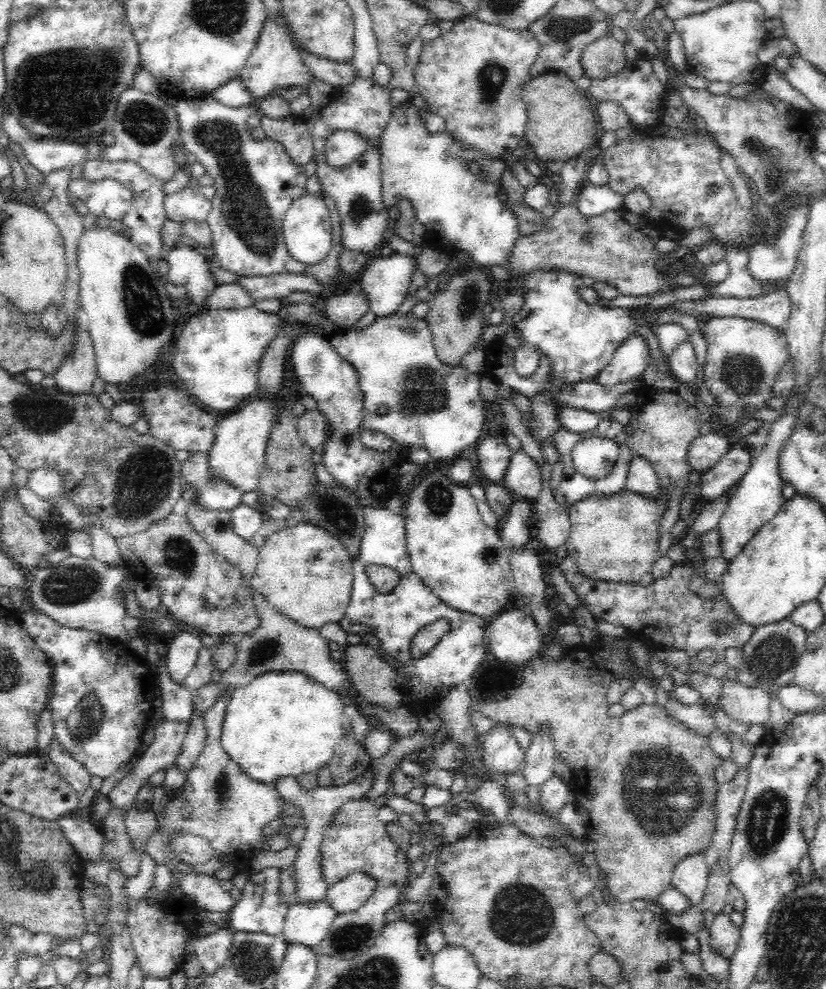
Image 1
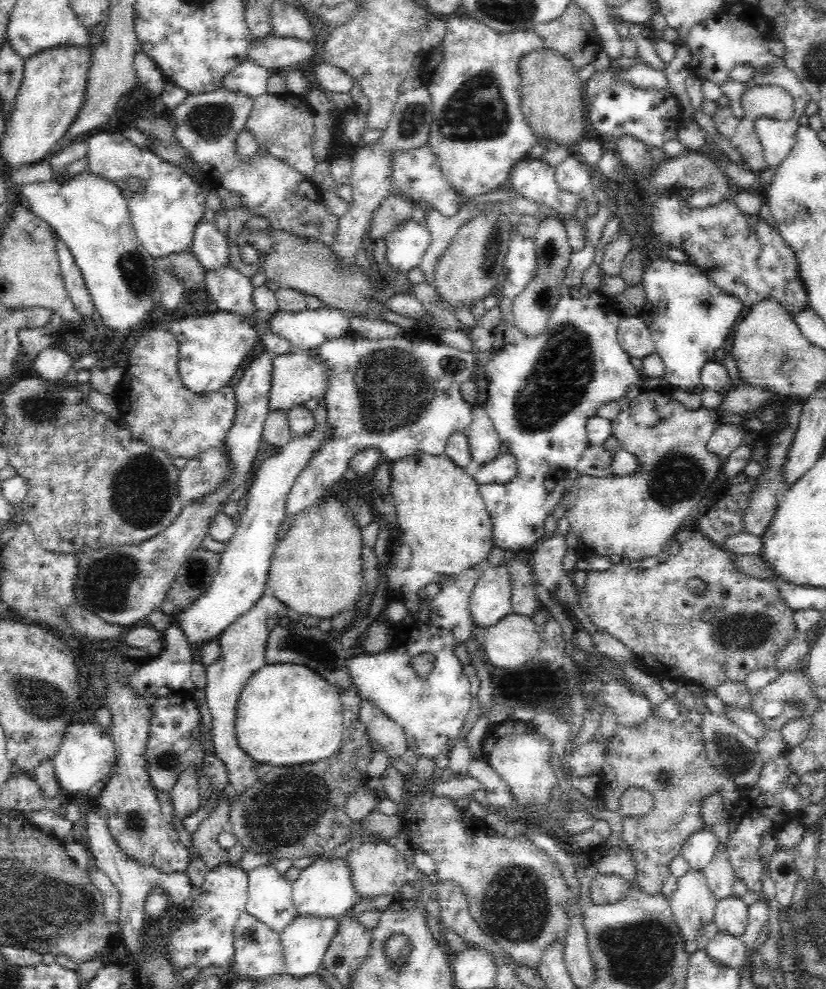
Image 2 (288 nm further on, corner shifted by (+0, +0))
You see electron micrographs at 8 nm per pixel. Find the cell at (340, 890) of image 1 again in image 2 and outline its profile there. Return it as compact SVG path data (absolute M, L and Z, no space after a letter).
M370 840L370 842L364 842L364 844L360 844L360 846L354 846L354 850L346 856L346 860L350 862L350 868L352 868L354 888L356 888L358 896L362 896L362 898L398 892L398 890L408 882L408 878L410 878L402 856L400 856L398 850L396 850L394 846L390 846L388 842Z

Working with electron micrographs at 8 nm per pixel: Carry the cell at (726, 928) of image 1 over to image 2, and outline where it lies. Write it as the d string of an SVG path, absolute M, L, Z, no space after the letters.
M730 896L718 902L716 912L714 912L714 922L718 930L734 934L734 936L742 936L748 924L748 908L750 906L742 898L736 898L736 896Z

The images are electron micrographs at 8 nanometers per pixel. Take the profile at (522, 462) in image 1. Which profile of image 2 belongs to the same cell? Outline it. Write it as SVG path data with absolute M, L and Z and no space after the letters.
M500 454L486 462L476 474L474 474L474 480L480 484L480 486L498 486L498 484L506 484L510 482L518 472L518 462L516 462L516 456L514 454Z

